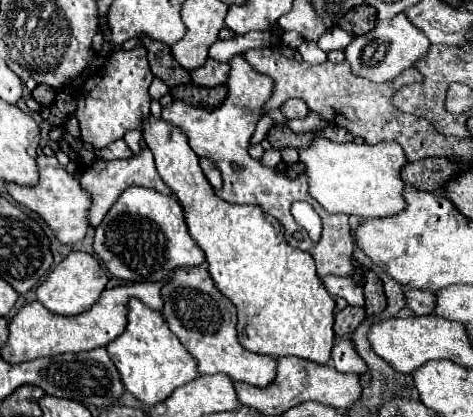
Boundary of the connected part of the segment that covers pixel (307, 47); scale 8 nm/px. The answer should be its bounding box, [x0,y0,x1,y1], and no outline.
[297,42,327,64]

